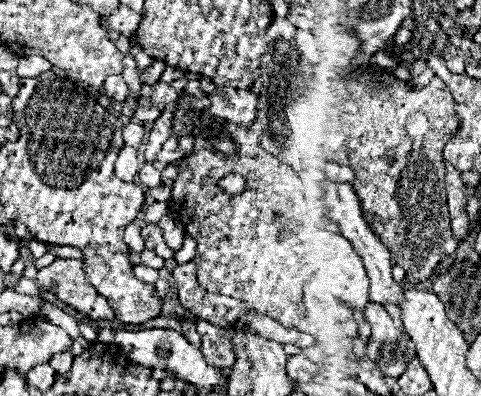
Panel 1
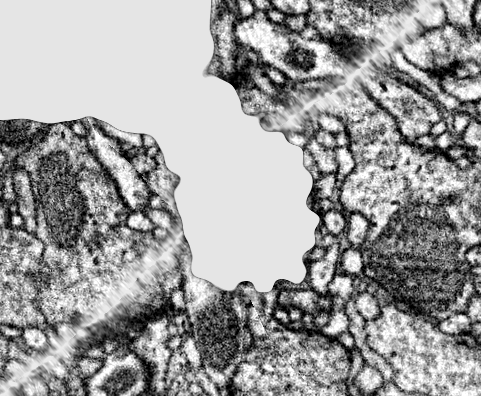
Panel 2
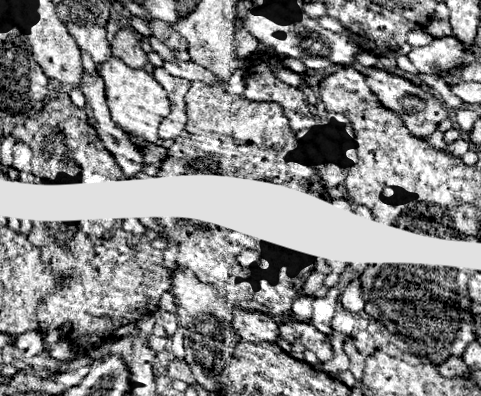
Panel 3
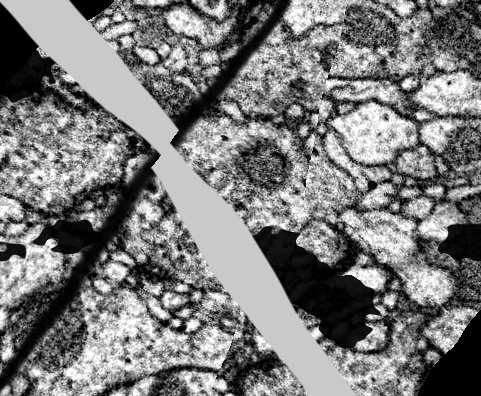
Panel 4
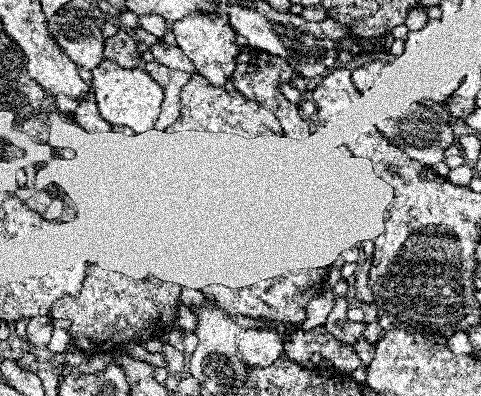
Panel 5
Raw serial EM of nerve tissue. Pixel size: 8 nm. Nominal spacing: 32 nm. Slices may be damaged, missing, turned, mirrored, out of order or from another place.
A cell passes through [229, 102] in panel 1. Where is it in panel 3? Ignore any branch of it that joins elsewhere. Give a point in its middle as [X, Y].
[252, 325]

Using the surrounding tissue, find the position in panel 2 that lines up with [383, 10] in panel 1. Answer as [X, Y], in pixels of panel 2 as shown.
[117, 377]

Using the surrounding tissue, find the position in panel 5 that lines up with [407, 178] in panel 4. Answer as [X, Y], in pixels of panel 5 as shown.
[140, 49]

